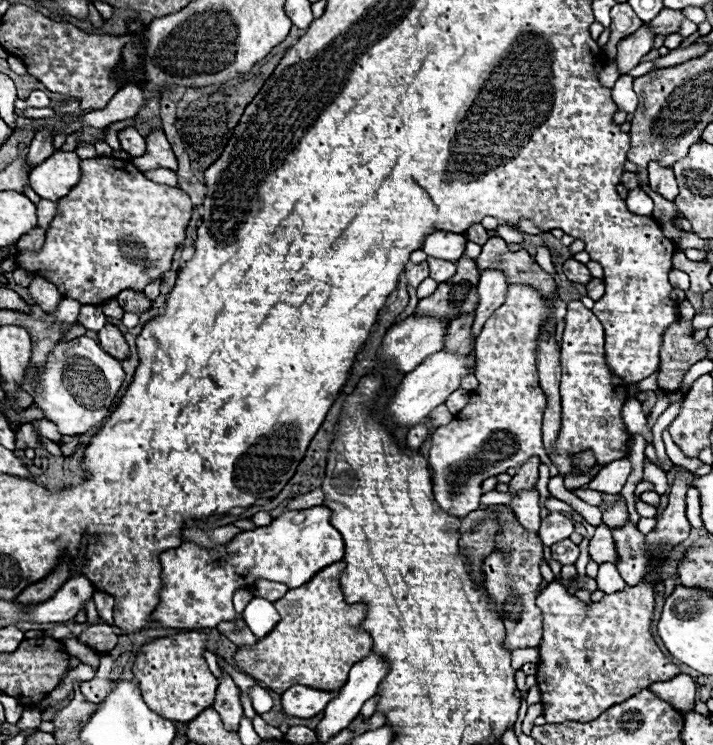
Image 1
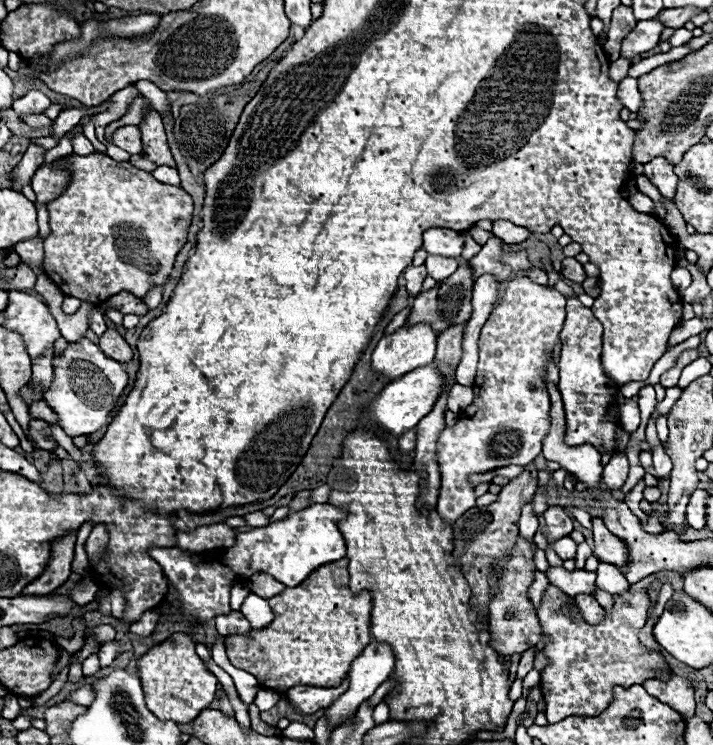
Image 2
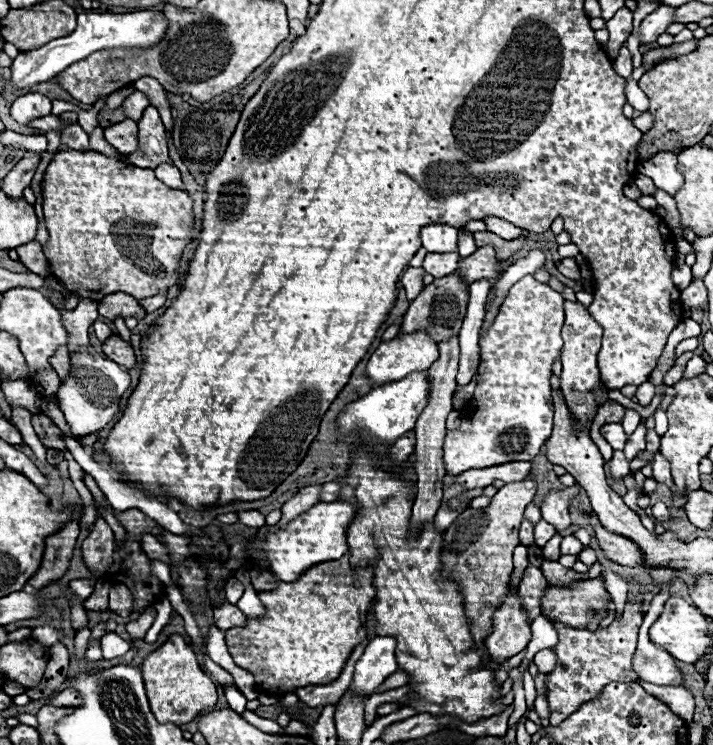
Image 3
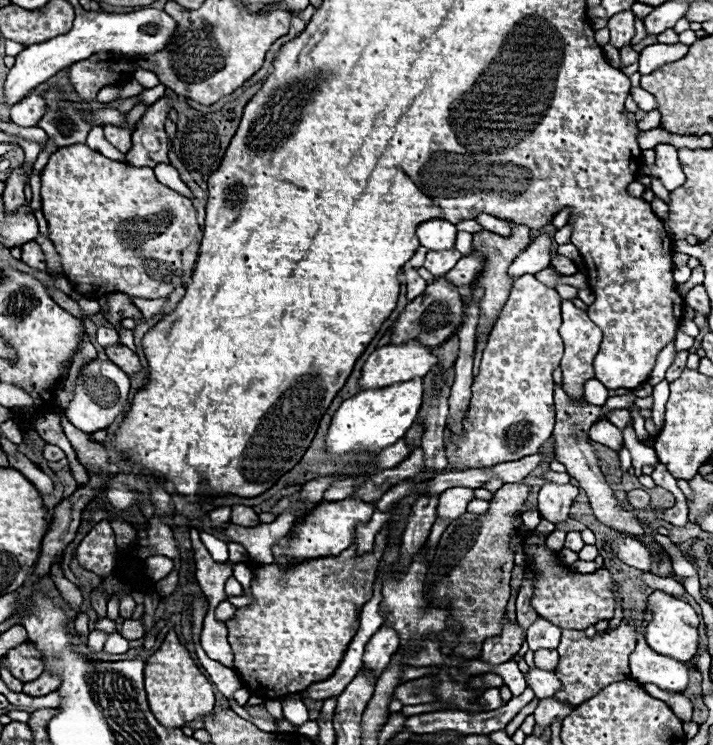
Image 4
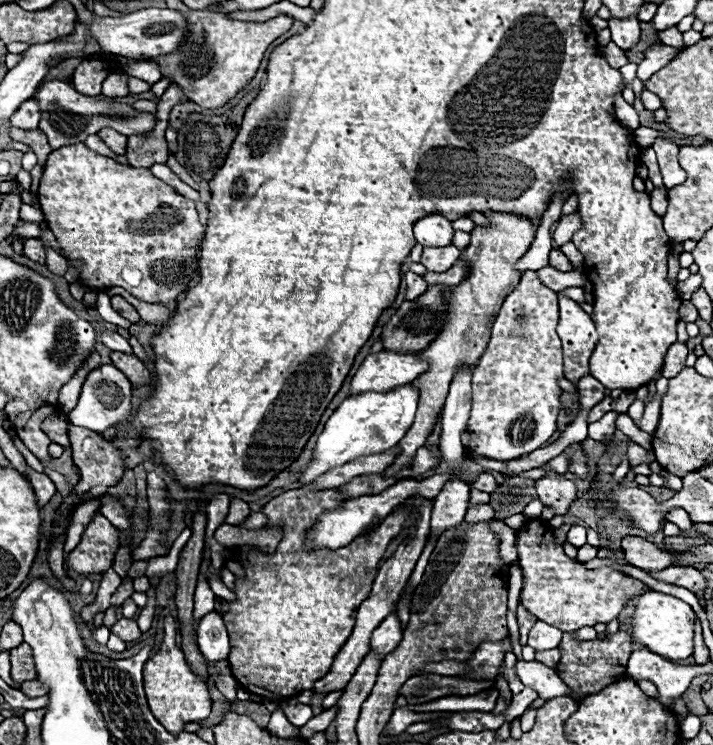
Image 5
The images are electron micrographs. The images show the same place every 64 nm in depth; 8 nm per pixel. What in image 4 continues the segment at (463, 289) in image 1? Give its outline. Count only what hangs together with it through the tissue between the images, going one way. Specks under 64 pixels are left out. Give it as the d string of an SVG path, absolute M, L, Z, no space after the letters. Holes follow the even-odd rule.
M432 282L428 284L428 288L414 298L410 304L406 304L406 308L402 310L402 314L394 320L392 324L392 336L390 336L390 344L404 344L404 342L424 342L424 346L438 346L442 344L446 338L450 338L450 334L456 330L456 326L462 320L462 302L460 302L460 288L452 286L450 282Z

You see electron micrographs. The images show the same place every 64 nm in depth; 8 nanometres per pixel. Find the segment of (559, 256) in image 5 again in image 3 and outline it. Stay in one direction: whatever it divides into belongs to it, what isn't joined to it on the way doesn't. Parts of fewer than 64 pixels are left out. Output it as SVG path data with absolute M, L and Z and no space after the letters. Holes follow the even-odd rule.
M562 258L556 266L558 266L558 272L564 274L566 278L572 278L572 280L580 278L580 268L578 268L578 264L572 258Z

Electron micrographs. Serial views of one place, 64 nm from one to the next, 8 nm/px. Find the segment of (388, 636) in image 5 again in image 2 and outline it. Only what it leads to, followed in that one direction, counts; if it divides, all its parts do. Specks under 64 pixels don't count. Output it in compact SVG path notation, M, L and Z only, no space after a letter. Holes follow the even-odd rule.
M372 640L362 654L350 666L350 686L348 690L326 708L326 716L330 724L336 728L346 714L358 710L358 706L368 700L374 690L390 678L394 672L394 654L392 648L384 642Z

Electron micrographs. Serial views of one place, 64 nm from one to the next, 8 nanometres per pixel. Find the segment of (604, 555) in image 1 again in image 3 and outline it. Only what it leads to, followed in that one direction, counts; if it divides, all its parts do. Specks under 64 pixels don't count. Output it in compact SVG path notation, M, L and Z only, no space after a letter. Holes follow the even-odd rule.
M596 522L596 526L598 526L596 528L598 544L610 560L614 560L616 564L622 564L622 566L630 566L630 568L644 566L644 554L640 552L638 544L634 544L632 540L620 536L620 534L612 534L612 532L604 530L598 522Z

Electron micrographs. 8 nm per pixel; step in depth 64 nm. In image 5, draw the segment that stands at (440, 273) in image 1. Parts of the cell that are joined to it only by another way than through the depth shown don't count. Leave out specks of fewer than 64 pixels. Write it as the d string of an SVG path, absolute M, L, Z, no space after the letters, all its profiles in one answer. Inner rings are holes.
M452 244L450 246L442 246L442 248L428 248L428 246L424 246L420 262L428 270L432 270L432 272L444 272L450 266L454 266L458 256L460 256L460 250L456 246L452 246Z

